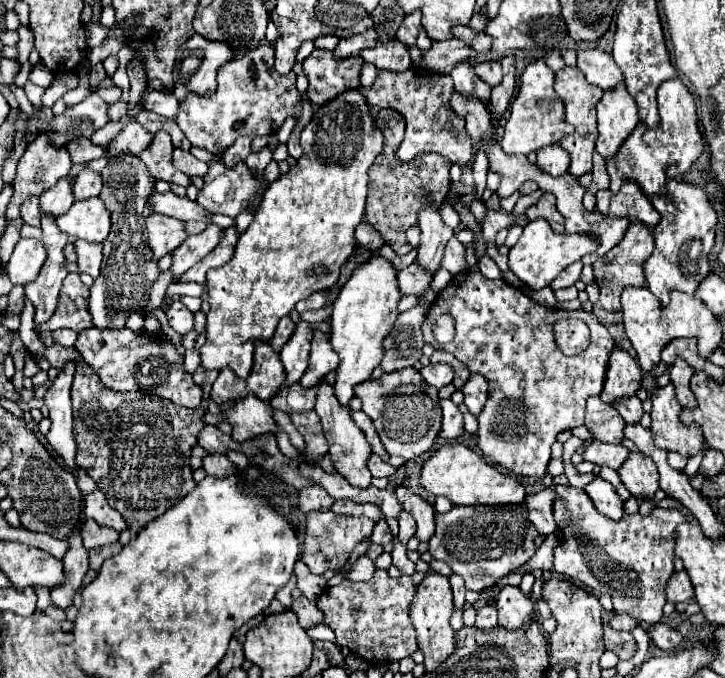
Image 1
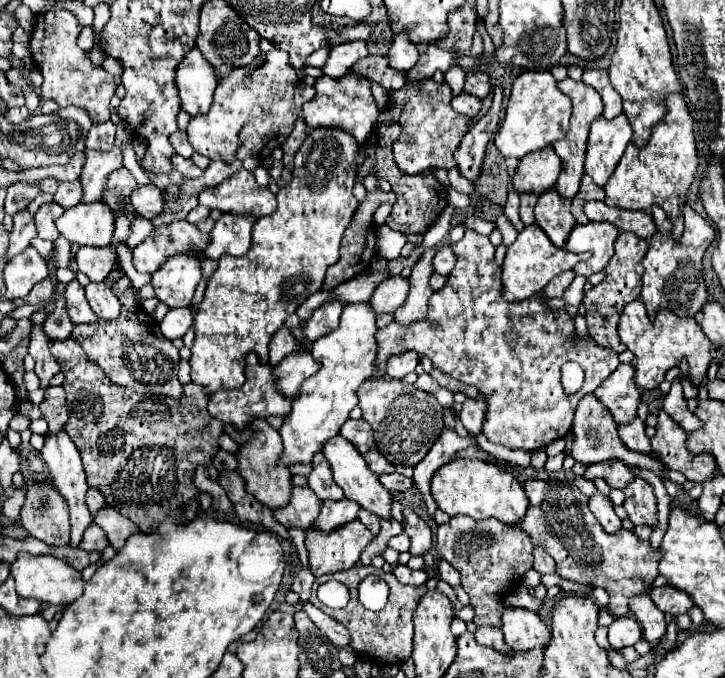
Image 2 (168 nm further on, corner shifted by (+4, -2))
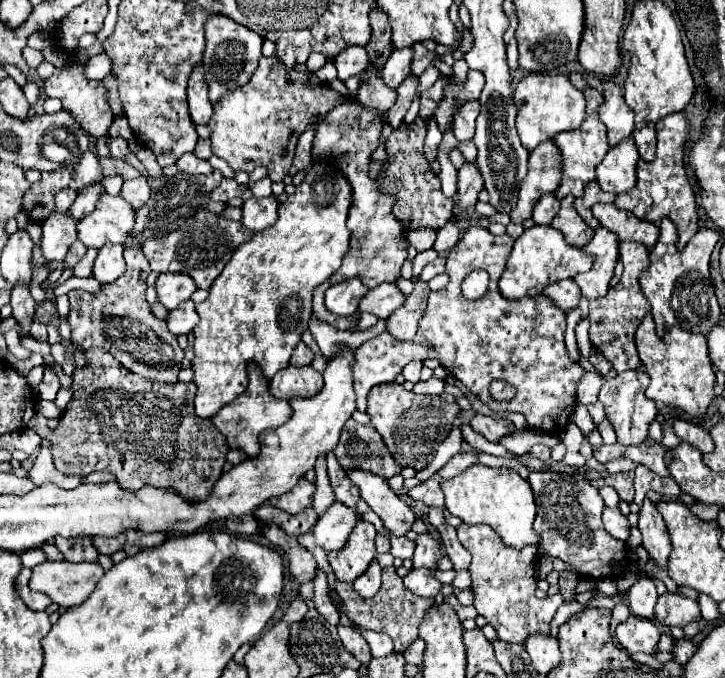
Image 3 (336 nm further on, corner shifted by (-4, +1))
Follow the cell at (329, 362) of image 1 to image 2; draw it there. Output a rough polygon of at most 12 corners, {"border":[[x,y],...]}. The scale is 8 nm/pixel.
{"border":[[308,350],[292,352],[276,368],[278,390],[296,396],[320,370]]}

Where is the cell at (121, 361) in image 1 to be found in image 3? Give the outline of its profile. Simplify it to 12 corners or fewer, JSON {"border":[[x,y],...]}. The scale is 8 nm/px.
{"border":[[142,247],[100,293],[70,291],[76,349],[176,383],[184,351],[144,299]]}

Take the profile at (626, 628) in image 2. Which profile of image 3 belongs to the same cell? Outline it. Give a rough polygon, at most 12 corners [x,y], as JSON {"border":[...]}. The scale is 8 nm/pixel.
{"border":[[630,615],[616,627],[628,655],[656,655],[660,629],[652,619]]}

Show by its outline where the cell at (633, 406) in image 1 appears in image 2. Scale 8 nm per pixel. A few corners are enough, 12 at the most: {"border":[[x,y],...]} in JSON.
{"border":[[644,422],[620,424],[620,438],[630,450],[650,454]]}

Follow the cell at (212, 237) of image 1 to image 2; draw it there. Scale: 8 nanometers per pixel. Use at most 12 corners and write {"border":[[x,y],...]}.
{"border":[[194,250],[170,256],[154,274],[156,298],[192,304],[200,282]]}

